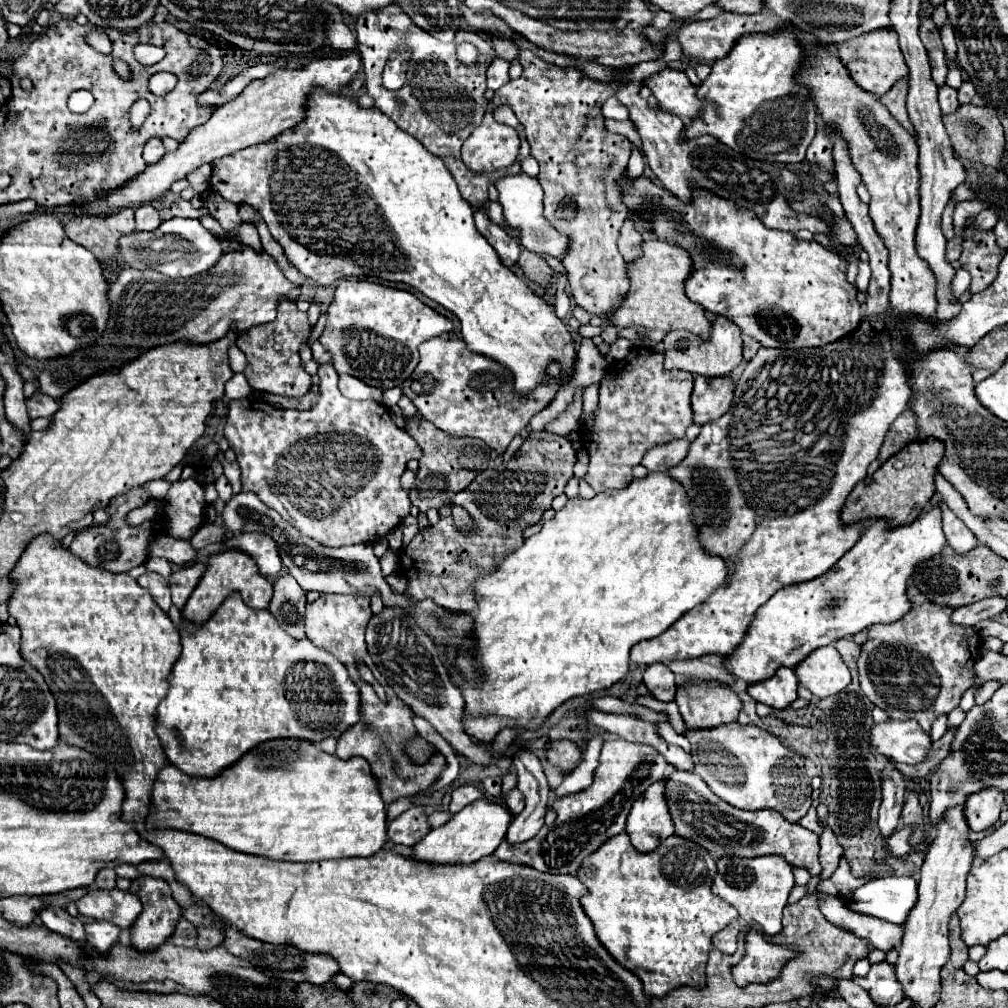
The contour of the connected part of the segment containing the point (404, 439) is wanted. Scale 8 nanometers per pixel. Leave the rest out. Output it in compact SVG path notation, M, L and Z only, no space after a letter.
M321 365L319 371L321 371L321 383L319 383L321 399L309 411L291 411L291 409L274 407L274 405L264 401L253 400L250 396L243 398L243 401L233 401L229 405L225 437L229 439L229 445L233 447L233 451L237 455L237 463L241 467L241 481L243 481L243 489L241 491L255 493L267 507L275 509L283 519L291 521L291 525L297 527L303 535L319 541L325 547L343 547L343 545L355 545L355 543L373 543L379 537L385 537L391 529L395 529L403 521L403 517L409 515L411 501L409 501L407 493L401 489L401 481L399 479L401 479L403 471L407 469L407 461L421 457L421 449L419 449L419 445L415 445L415 439L409 433L405 433L405 431L401 431L401 429L397 429L393 425L393 421L389 419L389 409L385 405L379 405L375 401L351 401L351 399L343 397L339 387L337 387L339 375L333 369L333 365Z

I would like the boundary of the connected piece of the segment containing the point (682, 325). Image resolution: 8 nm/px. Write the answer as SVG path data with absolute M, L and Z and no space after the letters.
M643 241L641 249L643 249L643 257L627 265L631 277L631 289L623 307L619 307L615 313L609 315L611 325L619 325L619 327L635 325L645 329L659 329L665 333L675 329L685 329L707 341L711 319L707 317L707 313L703 313L701 305L693 303L685 295L683 289L693 269L691 255L685 249L679 249L677 245L669 245L665 241Z

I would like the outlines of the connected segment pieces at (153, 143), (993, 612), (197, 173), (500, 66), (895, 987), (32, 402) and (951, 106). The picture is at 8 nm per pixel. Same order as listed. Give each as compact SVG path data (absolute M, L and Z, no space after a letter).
M149 139L145 149L143 149L143 159L151 165L155 161L159 161L159 157L165 155L165 147L163 147L163 141L161 139Z
M991 597L991 599L983 599L965 607L959 607L953 611L951 621L955 621L955 625L963 625L963 627L971 627L979 621L985 619L993 619L999 617L1007 607L1007 601L1001 597Z
M203 164L196 170L192 171L186 179L189 180L189 184L192 188L196 189L196 192L203 195L204 192L210 187L209 179L211 176L210 164Z
M495 59L487 69L487 85L491 91L501 89L509 81L509 61Z
M877 963L865 979L855 977L853 981L869 991L871 999L881 1007L893 1007L903 1001L903 989L895 977L895 969L889 963Z
M35 393L31 399L27 399L27 413L31 419L37 419L37 417L49 417L49 415L55 415L59 409L57 401L47 397L45 393Z
M943 85L939 89L939 107L943 113L955 113L955 109L959 107L959 101L957 101L957 91L951 89L949 85Z

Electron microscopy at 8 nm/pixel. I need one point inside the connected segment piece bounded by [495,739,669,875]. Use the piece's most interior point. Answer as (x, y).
(585, 820)

